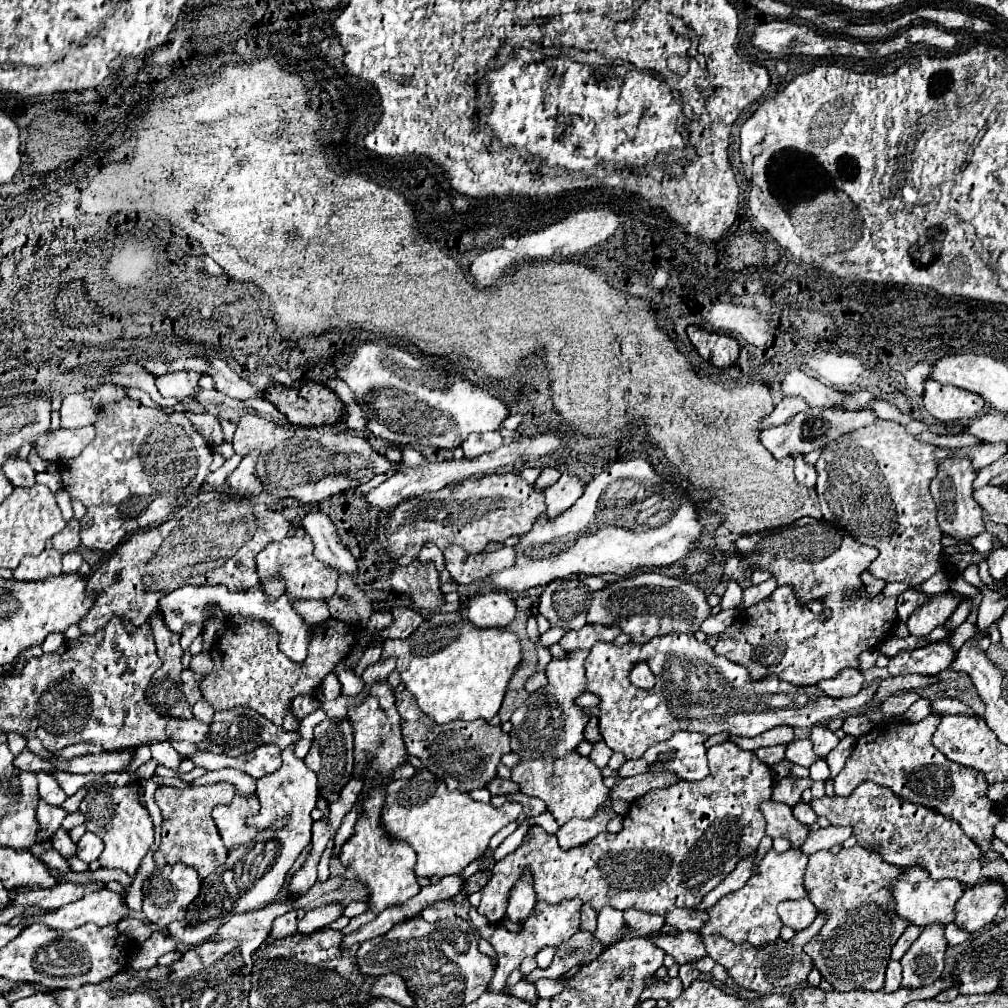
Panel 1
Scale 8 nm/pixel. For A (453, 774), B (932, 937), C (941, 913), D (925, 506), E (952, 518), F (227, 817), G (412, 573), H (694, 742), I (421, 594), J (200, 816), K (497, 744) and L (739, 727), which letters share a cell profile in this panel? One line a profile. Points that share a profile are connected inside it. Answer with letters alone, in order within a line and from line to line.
A K
B
C
D
E
F
G I
H
J
L

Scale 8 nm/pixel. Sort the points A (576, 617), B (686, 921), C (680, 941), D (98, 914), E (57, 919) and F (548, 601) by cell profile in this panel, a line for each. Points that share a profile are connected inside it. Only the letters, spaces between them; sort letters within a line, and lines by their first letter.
A F
B
C
D E

